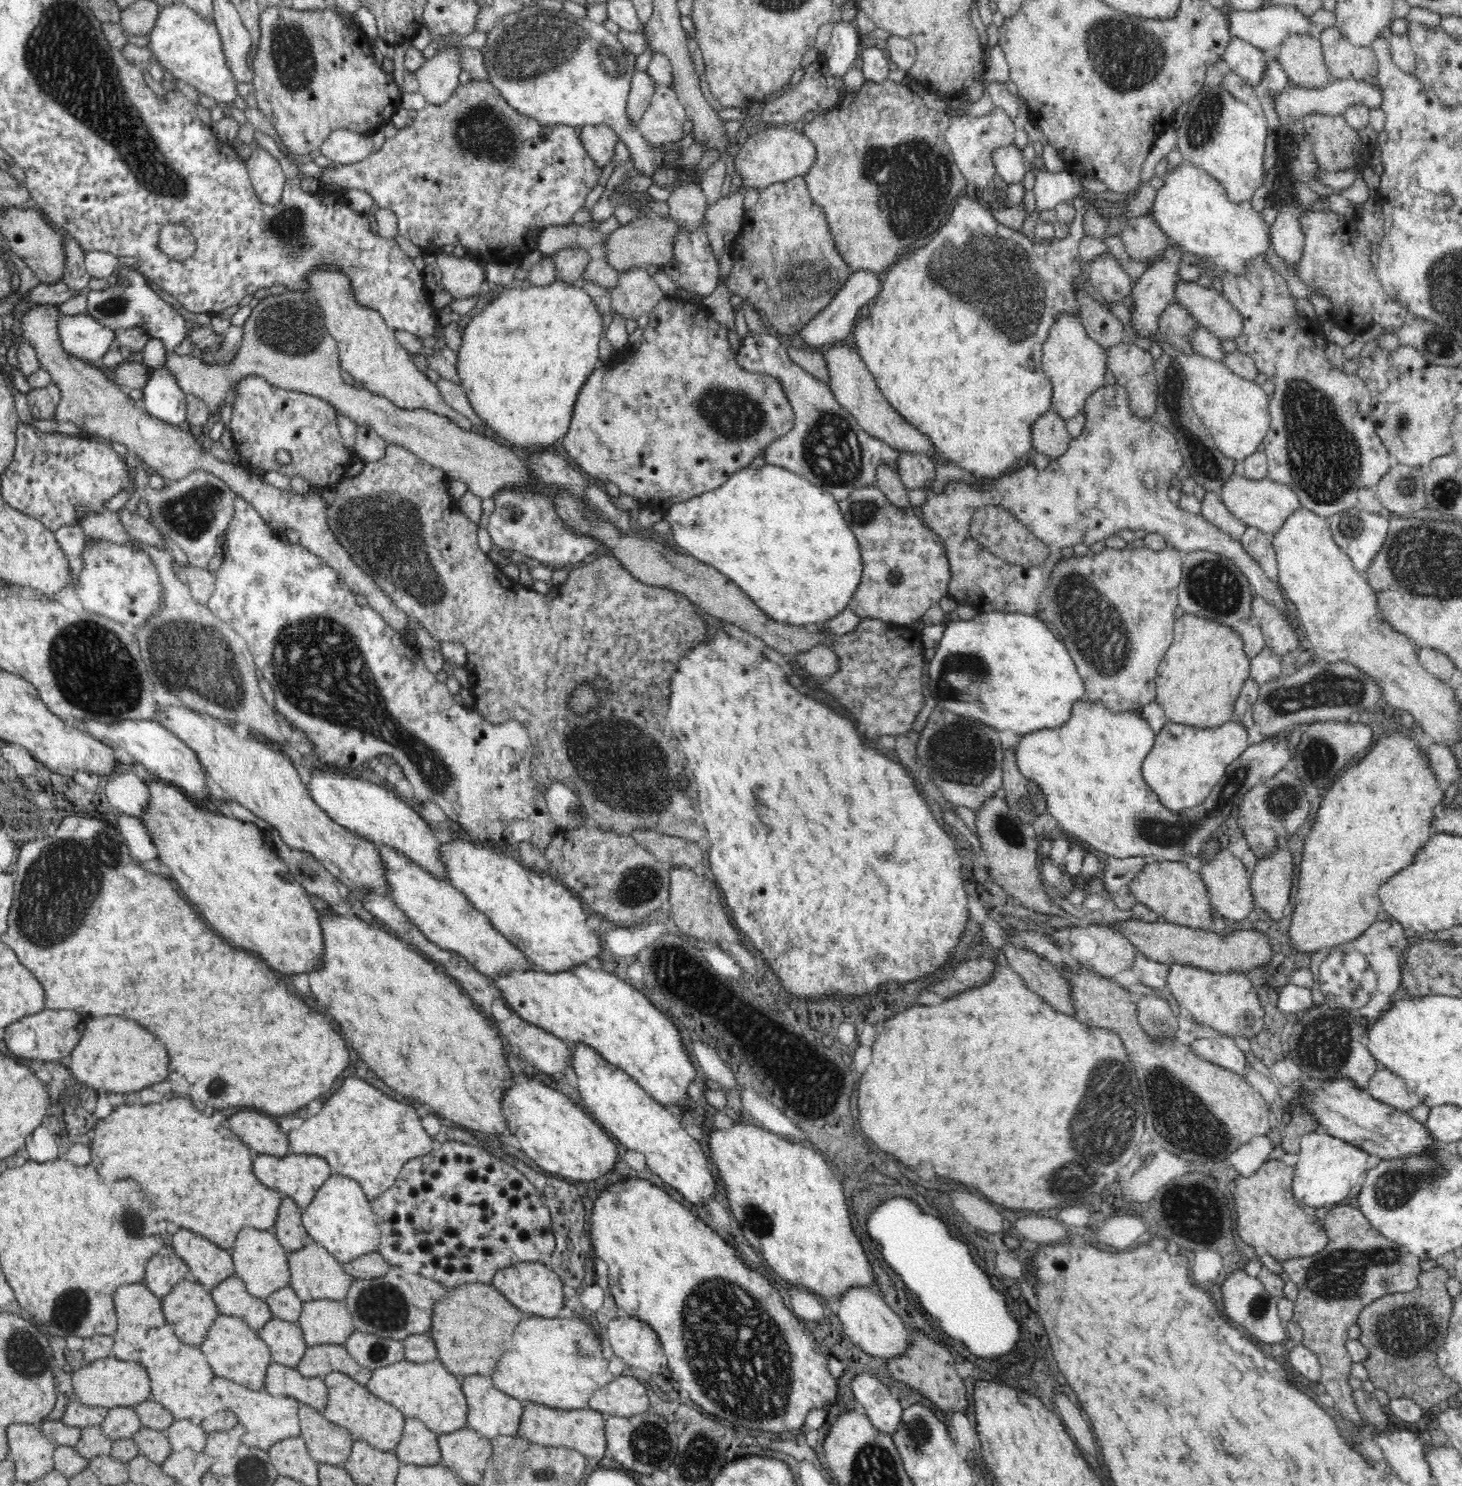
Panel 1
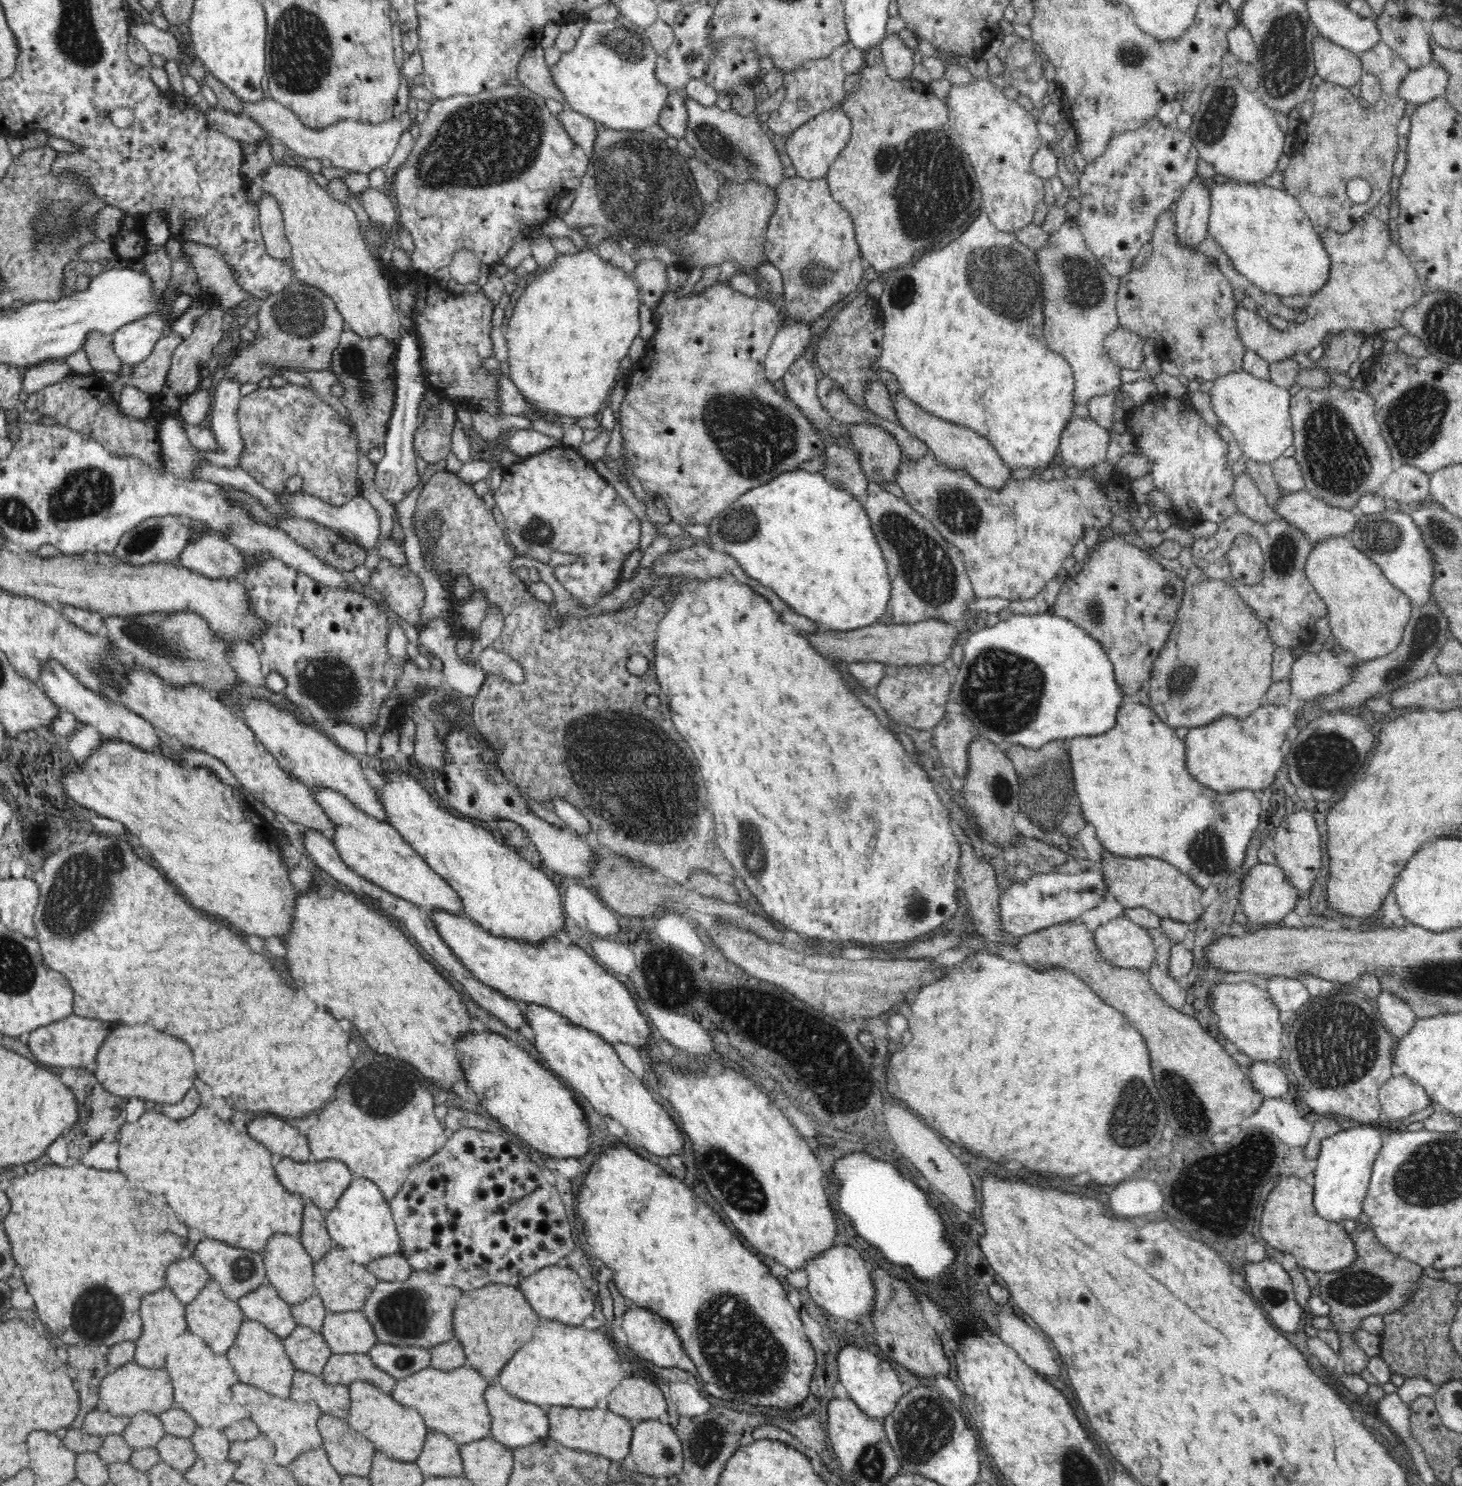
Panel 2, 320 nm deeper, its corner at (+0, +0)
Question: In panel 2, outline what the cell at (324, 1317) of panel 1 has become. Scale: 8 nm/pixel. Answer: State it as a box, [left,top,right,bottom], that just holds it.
[321,1311,378,1354]

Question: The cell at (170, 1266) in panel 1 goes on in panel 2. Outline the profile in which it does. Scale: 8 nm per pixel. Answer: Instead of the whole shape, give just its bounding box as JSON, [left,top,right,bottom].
[166,1258,210,1304]

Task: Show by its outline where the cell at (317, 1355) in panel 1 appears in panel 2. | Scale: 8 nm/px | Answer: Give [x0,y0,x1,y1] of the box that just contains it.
[321,1354,397,1393]

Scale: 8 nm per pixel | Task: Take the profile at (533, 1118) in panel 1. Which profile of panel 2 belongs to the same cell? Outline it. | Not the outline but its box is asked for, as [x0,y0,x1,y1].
[457,1030,590,1163]

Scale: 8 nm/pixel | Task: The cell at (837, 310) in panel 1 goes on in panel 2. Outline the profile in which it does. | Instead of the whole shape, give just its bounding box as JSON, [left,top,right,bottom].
[765,325,813,383]

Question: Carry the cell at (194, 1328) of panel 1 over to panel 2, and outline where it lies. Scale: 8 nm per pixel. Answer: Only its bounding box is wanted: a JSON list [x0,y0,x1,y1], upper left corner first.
[185,1278,246,1356]

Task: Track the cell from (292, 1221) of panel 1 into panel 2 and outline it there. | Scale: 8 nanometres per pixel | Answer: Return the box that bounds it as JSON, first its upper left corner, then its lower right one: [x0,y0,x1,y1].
[298,1200,334,1261]

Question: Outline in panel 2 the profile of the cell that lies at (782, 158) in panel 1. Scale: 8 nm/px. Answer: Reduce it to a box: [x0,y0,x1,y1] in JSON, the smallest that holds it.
[786,106,853,180]

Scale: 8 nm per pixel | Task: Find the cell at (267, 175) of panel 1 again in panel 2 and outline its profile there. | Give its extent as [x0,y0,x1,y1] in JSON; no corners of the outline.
[256,192,292,262]

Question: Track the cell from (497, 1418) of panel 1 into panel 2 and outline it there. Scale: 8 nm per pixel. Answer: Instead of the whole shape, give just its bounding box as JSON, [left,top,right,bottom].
[484,1380,548,1450]

